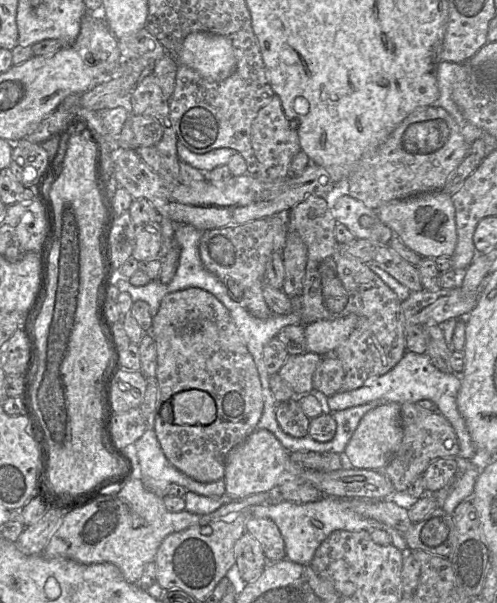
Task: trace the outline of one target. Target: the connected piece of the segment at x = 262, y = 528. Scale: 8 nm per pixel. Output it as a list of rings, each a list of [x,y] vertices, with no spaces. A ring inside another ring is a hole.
[[[249,516],[245,529],[260,544],[268,563],[276,563],[285,558],[283,538],[271,520]]]

